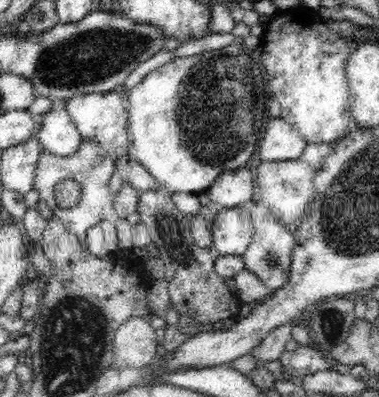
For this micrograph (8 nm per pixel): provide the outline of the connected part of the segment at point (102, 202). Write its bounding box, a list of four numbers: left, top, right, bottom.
[32,139,115,249]

